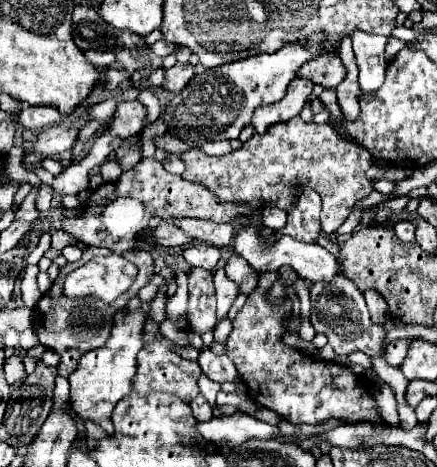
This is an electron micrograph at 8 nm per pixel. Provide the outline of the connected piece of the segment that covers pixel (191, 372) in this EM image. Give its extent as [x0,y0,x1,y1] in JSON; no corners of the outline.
[132,340,202,402]

